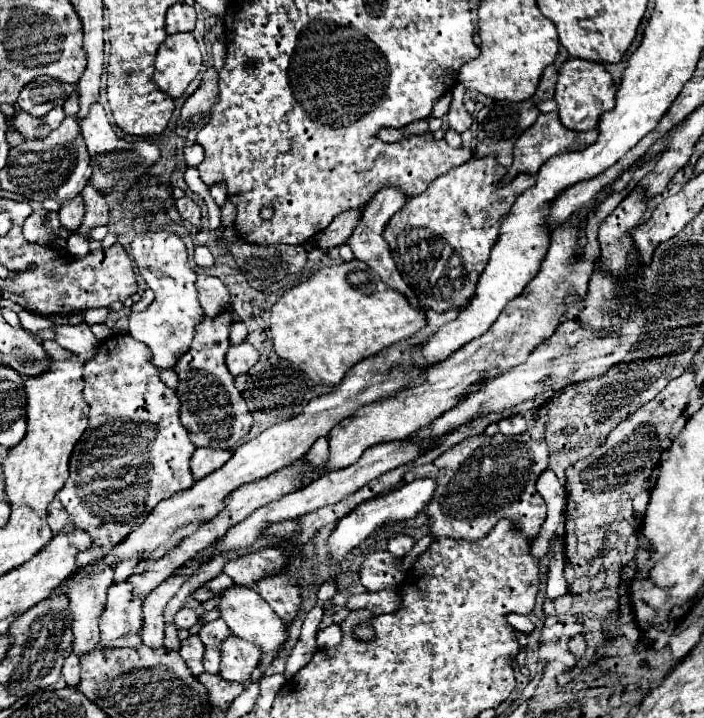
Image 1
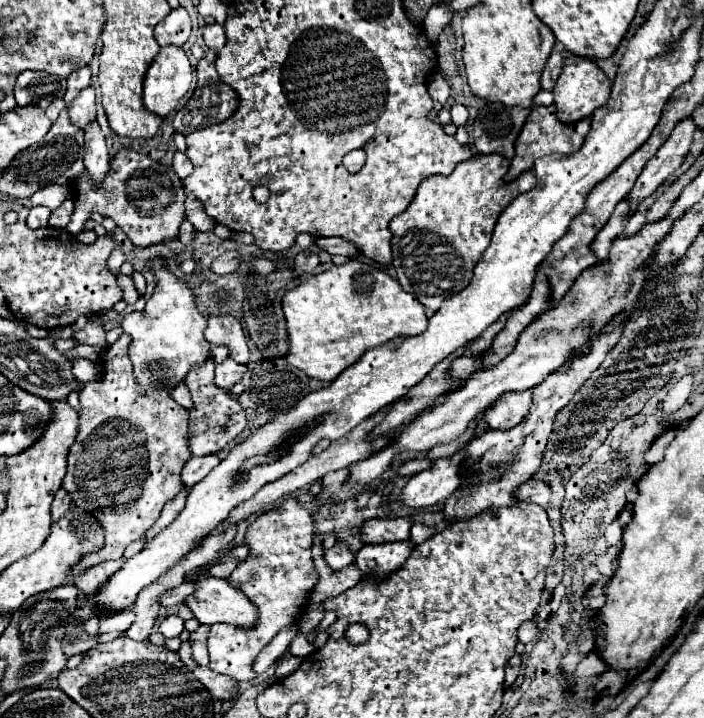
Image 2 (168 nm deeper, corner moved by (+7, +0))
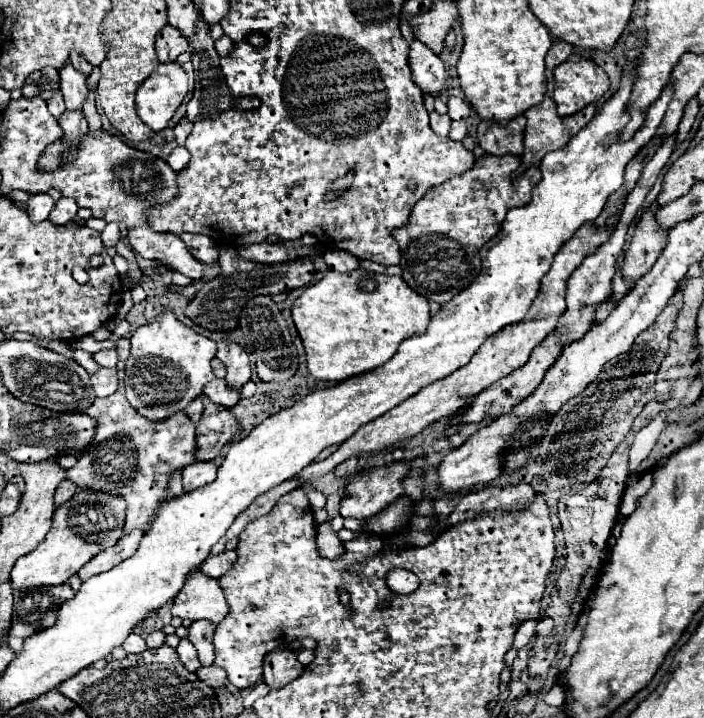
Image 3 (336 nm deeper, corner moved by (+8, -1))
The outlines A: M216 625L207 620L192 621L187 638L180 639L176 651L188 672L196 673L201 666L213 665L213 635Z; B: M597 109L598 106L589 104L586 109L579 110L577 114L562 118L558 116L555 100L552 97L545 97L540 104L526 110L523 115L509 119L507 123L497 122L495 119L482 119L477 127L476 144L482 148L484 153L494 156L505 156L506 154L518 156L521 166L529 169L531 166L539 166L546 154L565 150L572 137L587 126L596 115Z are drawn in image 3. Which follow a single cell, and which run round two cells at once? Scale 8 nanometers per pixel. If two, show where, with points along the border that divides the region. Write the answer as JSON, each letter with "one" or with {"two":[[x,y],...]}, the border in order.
{"A":{"two":[[187,637],[195,648],[197,659],[201,665]]},"B":{"two":[[523,114],[526,118],[526,123],[523,130],[520,156]]}}

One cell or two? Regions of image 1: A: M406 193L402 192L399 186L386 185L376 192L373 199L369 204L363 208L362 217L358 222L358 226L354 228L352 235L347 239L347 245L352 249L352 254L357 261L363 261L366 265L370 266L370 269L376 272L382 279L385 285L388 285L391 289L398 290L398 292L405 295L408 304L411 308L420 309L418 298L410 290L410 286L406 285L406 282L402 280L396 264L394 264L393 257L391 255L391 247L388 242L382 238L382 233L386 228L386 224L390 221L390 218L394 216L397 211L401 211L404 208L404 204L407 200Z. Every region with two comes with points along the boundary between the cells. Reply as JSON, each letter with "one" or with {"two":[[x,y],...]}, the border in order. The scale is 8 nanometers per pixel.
{"A":"one"}

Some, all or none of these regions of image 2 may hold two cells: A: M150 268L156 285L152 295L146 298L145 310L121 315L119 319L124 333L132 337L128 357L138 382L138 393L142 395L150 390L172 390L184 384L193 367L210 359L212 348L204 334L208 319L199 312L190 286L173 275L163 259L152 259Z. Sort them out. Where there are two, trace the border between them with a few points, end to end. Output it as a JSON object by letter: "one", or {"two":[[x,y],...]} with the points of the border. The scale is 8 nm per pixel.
{"A":"one"}

